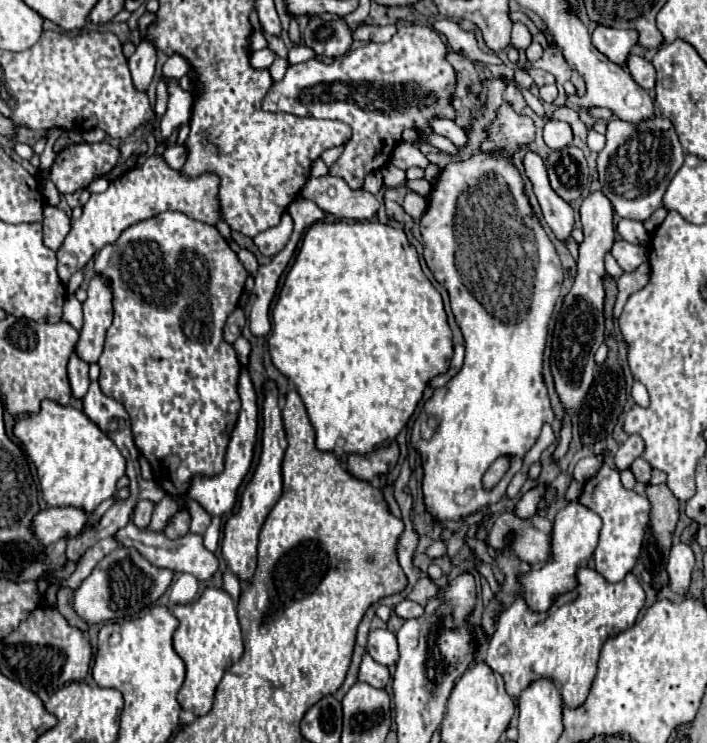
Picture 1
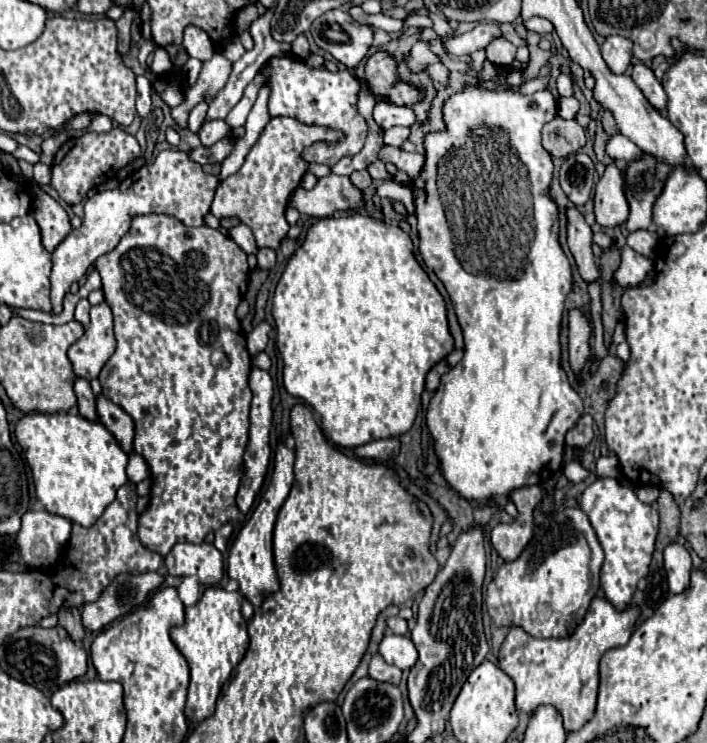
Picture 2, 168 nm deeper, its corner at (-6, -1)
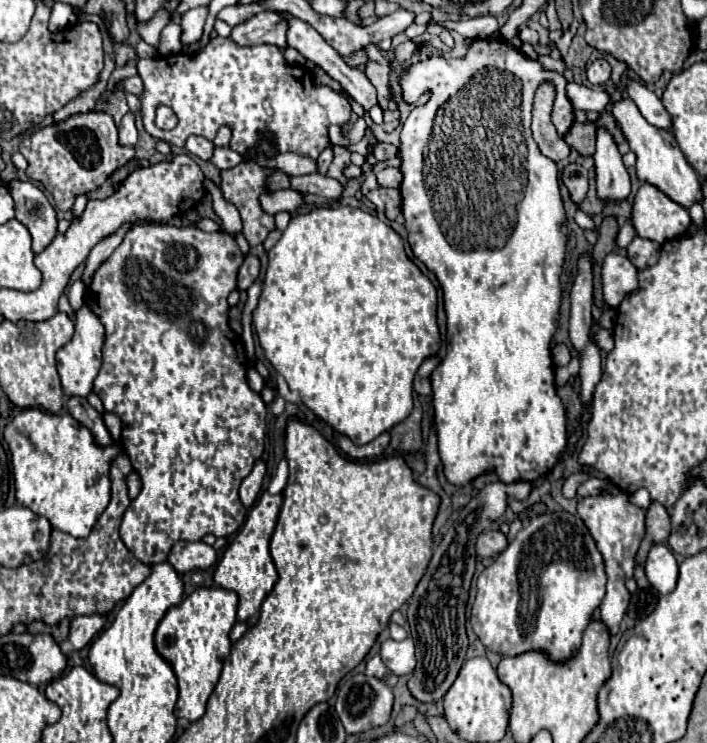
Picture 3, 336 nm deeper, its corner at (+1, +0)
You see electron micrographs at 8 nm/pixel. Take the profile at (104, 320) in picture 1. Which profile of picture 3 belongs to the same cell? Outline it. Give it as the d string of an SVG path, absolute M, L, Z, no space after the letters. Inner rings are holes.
M81 306L75 316L75 334L73 338L57 352L57 370L63 384L65 396L87 398L93 390L93 380L101 368L101 344L103 344L103 328L97 316L89 312L89 308Z

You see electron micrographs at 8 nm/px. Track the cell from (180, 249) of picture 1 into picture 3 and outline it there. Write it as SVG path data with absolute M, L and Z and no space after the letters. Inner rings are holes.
M135 226L127 232L119 248L97 268L93 274L87 294L85 294L85 304L91 308L91 312L101 320L105 328L105 342L103 342L103 366L95 378L97 386L93 392L103 400L103 406L107 412L113 412L121 418L123 422L123 432L121 432L121 446L125 454L131 460L133 470L141 478L141 492L135 500L131 500L123 522L121 522L121 538L125 546L135 554L137 560L143 564L159 564L167 560L167 554L171 546L179 540L189 540L197 542L205 534L215 534L215 536L231 536L235 534L241 524L245 522L247 508L239 500L239 486L243 478L251 472L255 462L263 454L263 438L265 438L265 404L257 392L253 392L247 384L247 366L245 366L245 348L241 338L231 332L227 324L227 296L233 288L237 288L237 270L243 262L243 254L235 242L233 236L229 236L223 230L217 232L203 232L197 228L189 226Z

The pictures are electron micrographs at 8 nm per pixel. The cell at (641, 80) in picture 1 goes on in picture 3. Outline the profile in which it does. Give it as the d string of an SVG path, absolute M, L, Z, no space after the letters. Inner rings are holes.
M631 80L631 82L627 84L627 92L629 92L629 98L637 104L639 112L643 114L643 118L645 118L651 126L671 132L673 120L671 120L669 112L665 110L665 106L661 104L661 100L655 96L655 92L651 92L651 90L649 90L643 82L639 82L639 80Z

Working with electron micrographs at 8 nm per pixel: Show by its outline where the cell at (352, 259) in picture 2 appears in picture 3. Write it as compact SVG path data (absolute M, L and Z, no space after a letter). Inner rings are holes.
M337 206L337 208L313 208L307 214L297 214L289 220L289 226L285 228L281 240L269 250L269 266L265 272L263 282L263 294L259 298L257 308L253 310L253 326L259 338L259 344L271 362L271 366L281 374L289 388L299 394L301 402L317 414L323 422L327 422L335 432L349 436L355 444L367 444L373 438L377 438L381 432L391 430L395 424L405 420L409 412L413 410L413 378L421 362L429 356L433 356L439 346L439 328L435 320L435 308L437 308L437 290L431 284L431 280L407 258L401 236L381 222L377 216L363 212L361 208L351 206Z

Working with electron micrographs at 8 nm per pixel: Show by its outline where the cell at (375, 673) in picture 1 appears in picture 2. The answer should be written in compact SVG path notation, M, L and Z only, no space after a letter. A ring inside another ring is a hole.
M374 655L372 657L370 669L368 669L368 677L376 679L376 681L382 681L382 683L398 685L400 683L400 675L402 675L402 671L398 667L388 665L380 655Z

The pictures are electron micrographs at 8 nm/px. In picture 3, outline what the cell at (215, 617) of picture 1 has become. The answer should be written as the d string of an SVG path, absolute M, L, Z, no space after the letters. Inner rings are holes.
M197 588L181 604L171 606L155 632L155 650L163 656L179 682L179 700L175 706L175 716L189 722L199 720L205 714L205 704L213 692L223 660L229 656L231 640L229 632L235 624L239 598L233 590L225 588Z

